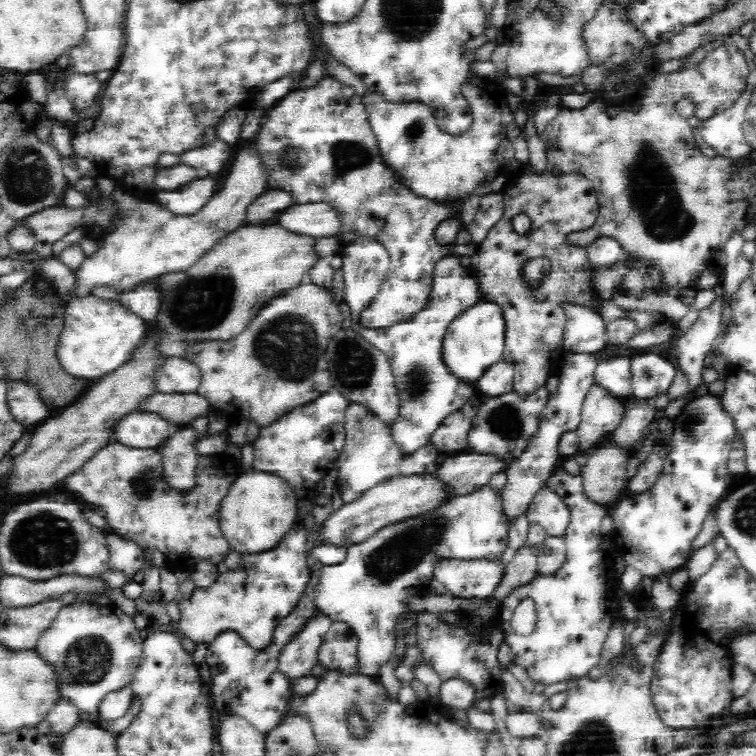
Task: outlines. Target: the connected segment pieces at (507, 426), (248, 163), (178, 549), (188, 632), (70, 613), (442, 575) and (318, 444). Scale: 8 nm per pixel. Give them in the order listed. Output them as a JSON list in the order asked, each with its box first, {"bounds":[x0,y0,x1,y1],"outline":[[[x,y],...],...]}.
[{"bounds":[465,382,549,458],"outline":[[[546,382],[530,394],[526,401],[520,401],[514,393],[486,397],[484,404],[479,406],[472,420],[472,426],[466,434],[465,451],[478,454],[508,454],[509,451],[512,451],[518,458],[524,452],[530,436],[536,432],[540,410],[544,408],[549,394],[548,382]]]},{"bounds":[72,148,269,298],"outline":[[[251,148],[242,149],[237,154],[231,170],[225,171],[224,174],[226,176],[221,177],[220,186],[215,195],[196,211],[196,214],[190,215],[174,214],[152,200],[131,196],[123,186],[116,184],[113,187],[113,197],[127,215],[120,219],[102,239],[98,240],[96,252],[88,256],[78,269],[73,270],[75,286],[72,296],[82,298],[90,296],[96,286],[106,286],[114,292],[126,292],[144,283],[144,280],[156,278],[166,272],[187,270],[221,238],[221,235],[228,234],[229,231],[246,224],[248,207],[269,188],[264,167],[260,165],[260,159]]]},{"bounds":[60,444,241,571],"outline":[[[109,444],[97,450],[80,470],[65,478],[60,486],[64,486],[64,490],[70,492],[72,500],[102,513],[108,529],[113,533],[129,538],[143,547],[150,546],[152,550],[160,550],[174,571],[190,571],[200,560],[216,563],[224,561],[231,550],[219,528],[219,508],[221,500],[228,494],[229,486],[241,473],[241,466],[223,451],[218,451],[214,455],[199,456],[195,468],[196,486],[189,493],[182,494],[165,488],[164,483],[160,481],[159,456],[154,449]]]},{"bounds":[178,522,314,650],"outline":[[[298,522],[298,524],[278,540],[276,546],[272,547],[272,550],[266,550],[253,555],[242,554],[239,565],[233,570],[220,573],[218,575],[218,580],[209,589],[196,589],[188,598],[180,598],[178,606],[181,615],[178,621],[180,629],[185,633],[185,636],[188,636],[188,638],[196,644],[209,645],[220,633],[234,631],[237,632],[253,649],[262,650],[265,646],[268,646],[270,640],[272,640],[272,634],[277,623],[283,618],[286,618],[299,605],[304,591],[307,589],[308,583],[311,581],[311,572],[314,569],[308,567],[307,557],[309,555],[309,550],[306,548],[306,544],[308,544],[308,536],[310,536],[311,532],[311,528],[306,528],[306,526],[303,526]]]},{"bounds":[34,601,144,736],"outline":[[[76,601],[74,604],[62,606],[52,624],[38,634],[34,651],[36,654],[52,669],[56,675],[56,692],[58,698],[72,702],[78,709],[80,719],[96,720],[103,730],[110,732],[112,735],[120,736],[129,726],[130,719],[137,712],[137,704],[132,706],[132,710],[126,714],[126,718],[118,720],[108,720],[100,714],[99,706],[104,696],[128,686],[135,677],[140,659],[143,653],[144,639],[140,637],[139,630],[134,627],[134,620],[123,610],[118,610],[115,603],[109,602],[107,605],[98,603],[87,603],[85,601]]]},{"bounds":[432,556,504,599],"outline":[[[438,556],[432,578],[445,585],[454,598],[483,599],[492,594],[504,568],[503,561],[461,561]]]},{"bounds":[253,389,351,488],"outline":[[[329,389],[309,403],[295,406],[276,422],[259,427],[253,443],[253,468],[283,478],[292,488],[307,482],[306,476],[323,473],[345,445],[345,414],[351,402],[338,390]]]}]

